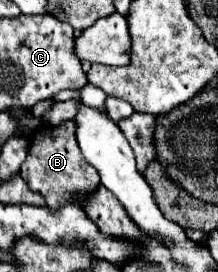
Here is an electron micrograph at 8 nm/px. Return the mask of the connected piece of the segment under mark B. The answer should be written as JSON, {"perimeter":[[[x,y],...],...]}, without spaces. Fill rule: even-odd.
{"perimeter":[[[41,122],[41,126],[33,132],[29,138],[29,152],[27,160],[21,166],[21,178],[27,182],[27,186],[33,192],[39,192],[45,200],[49,210],[57,212],[61,206],[73,202],[81,206],[81,200],[89,198],[99,186],[99,174],[89,162],[85,162],[81,148],[77,146],[75,138],[75,126],[77,122],[61,122],[59,126],[51,126],[47,122]]]}

